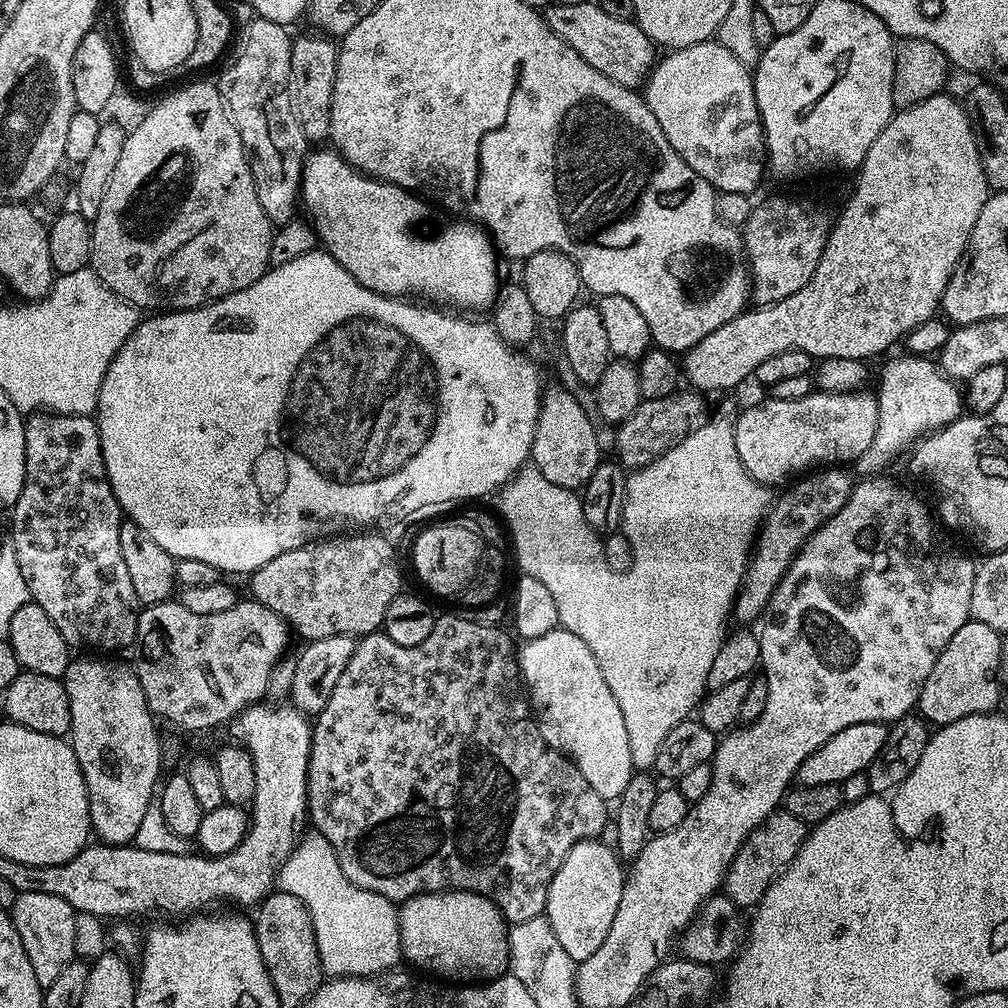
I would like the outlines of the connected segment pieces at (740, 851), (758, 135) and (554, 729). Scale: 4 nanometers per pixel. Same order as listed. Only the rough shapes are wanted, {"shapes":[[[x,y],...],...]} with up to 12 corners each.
{"shapes":[[[777,810],[748,833],[722,895],[752,910],[790,866],[806,826]],[[715,39],[646,81],[666,142],[717,193],[766,173],[750,68]],[[558,626],[518,663],[542,738],[594,794],[634,775],[621,711]]]}

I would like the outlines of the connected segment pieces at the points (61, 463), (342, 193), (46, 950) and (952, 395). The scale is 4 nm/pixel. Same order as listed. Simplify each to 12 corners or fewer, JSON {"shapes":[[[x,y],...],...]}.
{"shapes":[[[91,415],[23,421],[15,569],[69,649],[133,647]],[[305,159],[302,208],[359,284],[493,307],[497,253],[464,218]],[[22,893],[10,915],[46,990],[74,959],[74,909]],[[919,355],[880,372],[876,468],[952,423],[962,392]]]}

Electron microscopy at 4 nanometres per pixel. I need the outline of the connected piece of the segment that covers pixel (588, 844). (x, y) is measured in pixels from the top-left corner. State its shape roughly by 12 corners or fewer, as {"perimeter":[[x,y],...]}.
{"perimeter":[[599,839],[566,854],[544,911],[573,962],[610,934],[625,873]]}

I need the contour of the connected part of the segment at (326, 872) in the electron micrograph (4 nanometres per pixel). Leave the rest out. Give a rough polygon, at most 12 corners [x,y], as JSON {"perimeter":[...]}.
{"perimeter":[[308,830],[279,891],[308,908],[329,977],[372,976],[400,934],[397,905],[351,884]]}

